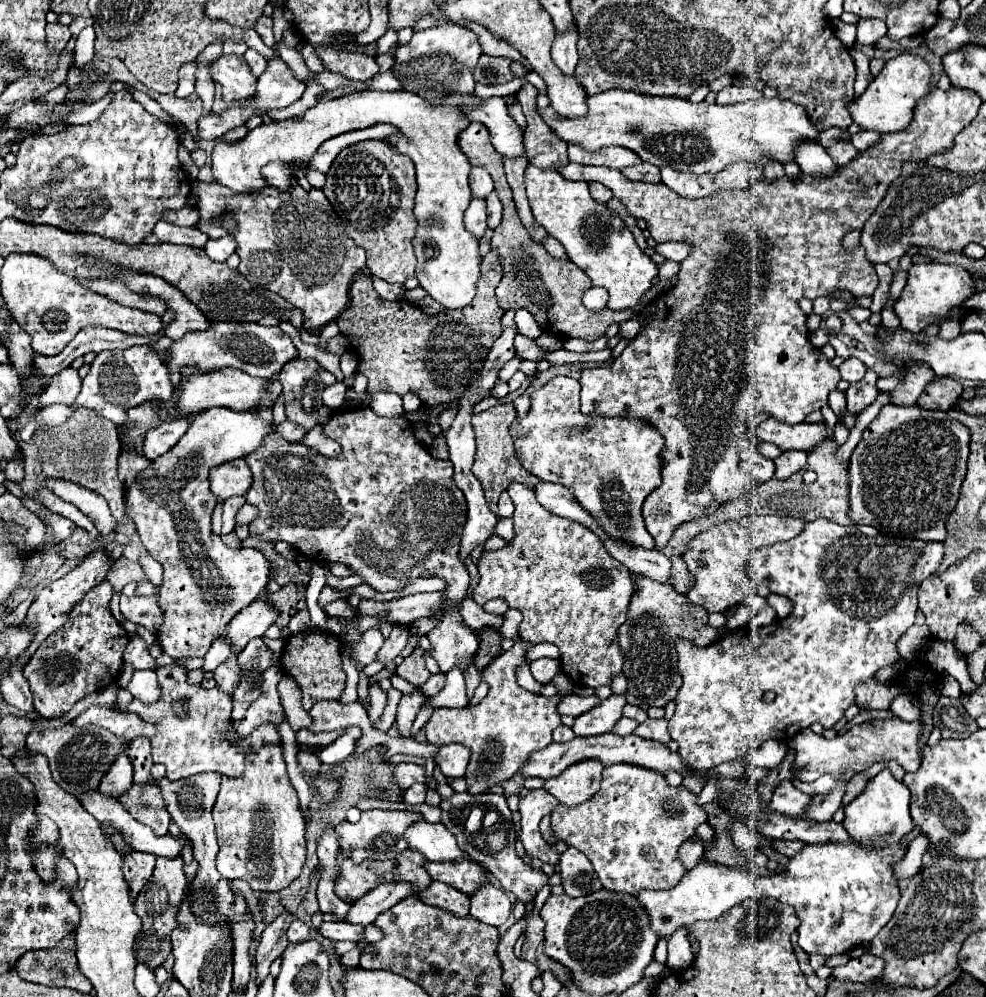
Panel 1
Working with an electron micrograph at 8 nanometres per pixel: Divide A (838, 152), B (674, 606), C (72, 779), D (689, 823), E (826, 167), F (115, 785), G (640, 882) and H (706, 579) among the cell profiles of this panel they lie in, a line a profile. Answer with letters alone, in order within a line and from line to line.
A
B
C
D G
E
F
H

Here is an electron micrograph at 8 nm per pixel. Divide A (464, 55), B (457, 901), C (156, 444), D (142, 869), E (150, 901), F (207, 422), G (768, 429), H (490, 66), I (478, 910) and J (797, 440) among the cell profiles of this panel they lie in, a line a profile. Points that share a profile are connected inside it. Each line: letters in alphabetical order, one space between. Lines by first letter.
A
B
C
D
E
F
G J
H
I

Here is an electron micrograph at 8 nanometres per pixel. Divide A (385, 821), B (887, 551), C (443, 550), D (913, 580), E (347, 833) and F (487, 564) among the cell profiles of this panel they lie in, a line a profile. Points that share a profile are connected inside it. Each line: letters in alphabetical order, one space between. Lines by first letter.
A E
B D
C
F

